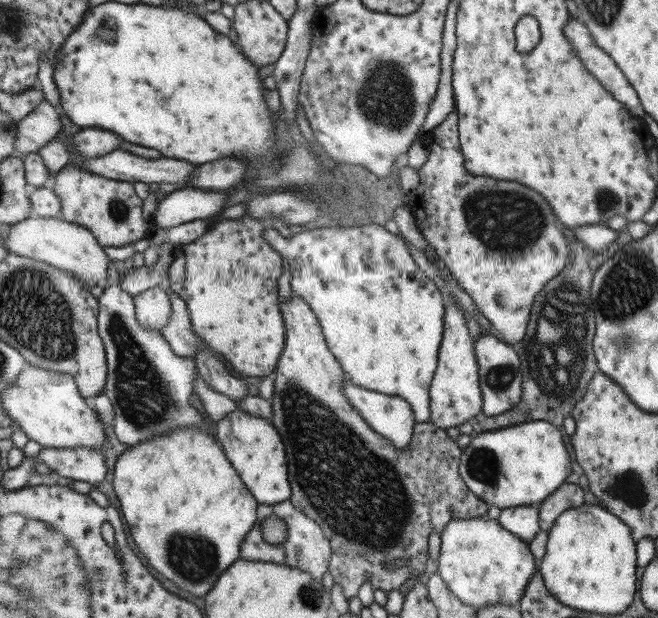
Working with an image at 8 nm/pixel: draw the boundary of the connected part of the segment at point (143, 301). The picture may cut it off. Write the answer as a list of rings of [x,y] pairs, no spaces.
[[[154,287],[135,297],[139,322],[161,333],[172,315],[172,300],[165,287]]]

